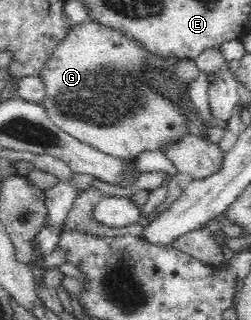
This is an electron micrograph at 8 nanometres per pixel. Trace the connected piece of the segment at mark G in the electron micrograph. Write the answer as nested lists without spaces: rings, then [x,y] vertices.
[[[89,19],[88,21],[84,21],[84,23],[80,23],[80,25],[73,27],[70,33],[60,43],[58,43],[58,45],[56,45],[52,58],[47,62],[42,73],[40,73],[40,76],[43,77],[42,80],[44,80],[44,85],[46,86],[46,93],[44,93],[44,98],[40,103],[42,103],[42,106],[46,108],[46,112],[48,112],[50,119],[53,120],[53,122],[62,129],[62,131],[70,134],[72,137],[75,137],[78,141],[102,151],[102,153],[122,158],[124,160],[132,160],[133,157],[136,157],[136,155],[142,153],[142,151],[163,151],[168,144],[183,138],[183,135],[186,135],[186,132],[188,132],[186,129],[187,121],[186,118],[184,118],[184,115],[188,113],[186,113],[186,110],[182,111],[182,108],[178,106],[178,102],[174,102],[173,100],[170,100],[170,98],[162,96],[162,94],[158,94],[158,92],[148,88],[151,87],[152,84],[145,83],[146,80],[143,72],[148,68],[164,69],[166,71],[171,71],[171,75],[177,77],[173,71],[178,61],[182,61],[182,59],[172,58],[172,56],[170,58],[156,58],[156,56],[148,54],[148,52],[146,52],[145,45],[141,45],[141,43],[135,41],[133,37],[130,37],[121,31],[116,31],[113,27],[108,27]]]

